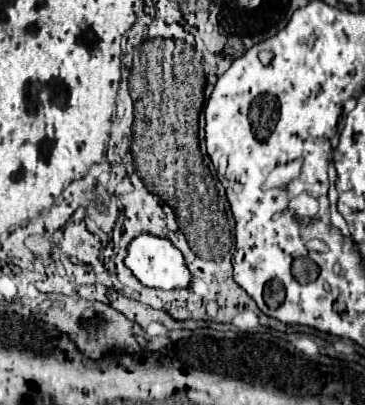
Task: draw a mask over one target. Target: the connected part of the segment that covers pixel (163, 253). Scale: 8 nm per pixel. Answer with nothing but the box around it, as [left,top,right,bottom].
[124,234,192,290]

